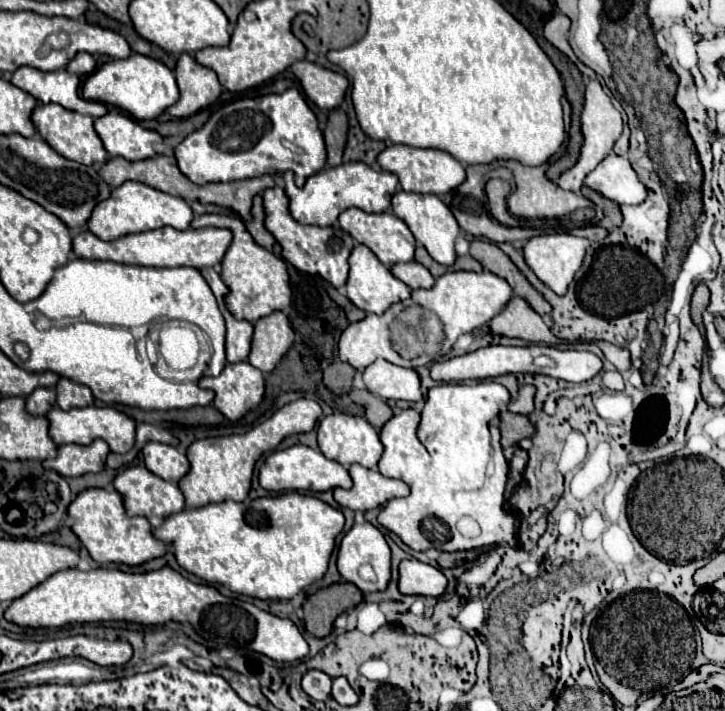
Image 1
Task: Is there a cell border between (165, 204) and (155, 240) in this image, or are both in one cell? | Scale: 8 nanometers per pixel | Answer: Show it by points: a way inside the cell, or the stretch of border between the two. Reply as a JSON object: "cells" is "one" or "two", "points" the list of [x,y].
{"cells":"two","points":[[116,241],[116,239],[120,239],[124,235],[143,233],[144,231],[161,229],[162,227],[173,227],[177,230],[189,228]]}

